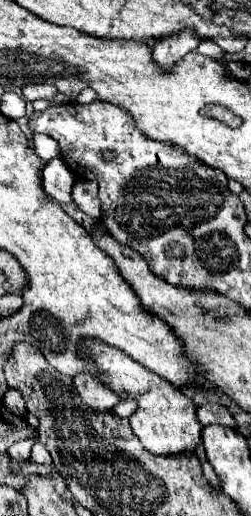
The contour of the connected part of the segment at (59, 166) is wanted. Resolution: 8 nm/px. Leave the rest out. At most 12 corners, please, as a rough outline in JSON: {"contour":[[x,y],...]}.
{"contour":[[61,156],[45,162],[43,188],[71,202],[75,176]]}

